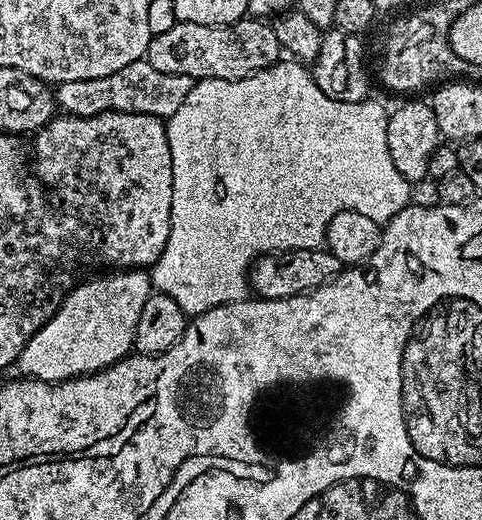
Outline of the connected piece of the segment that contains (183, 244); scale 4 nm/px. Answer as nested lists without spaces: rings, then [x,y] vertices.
[[[280,59],[268,69],[261,70],[251,77],[230,81],[229,79],[213,79],[205,77],[196,80],[191,86],[189,95],[185,95],[185,103],[177,107],[177,111],[171,117],[166,118],[167,138],[169,139],[169,151],[173,159],[173,203],[171,204],[171,230],[169,239],[165,243],[165,251],[156,259],[149,276],[152,286],[158,292],[169,295],[169,299],[177,301],[177,307],[181,307],[188,315],[204,313],[218,305],[233,303],[234,301],[246,301],[249,297],[249,270],[255,264],[258,257],[265,253],[288,253],[294,249],[321,249],[327,240],[327,228],[333,219],[341,211],[356,209],[361,215],[369,215],[369,219],[386,223],[391,220],[397,211],[401,211],[406,205],[412,204],[412,182],[405,179],[397,171],[393,164],[393,158],[389,155],[389,143],[387,142],[387,118],[388,106],[381,102],[368,99],[357,103],[341,103],[337,99],[329,99],[321,87],[317,87],[315,78],[311,76],[311,70],[306,64],[294,59]]]

